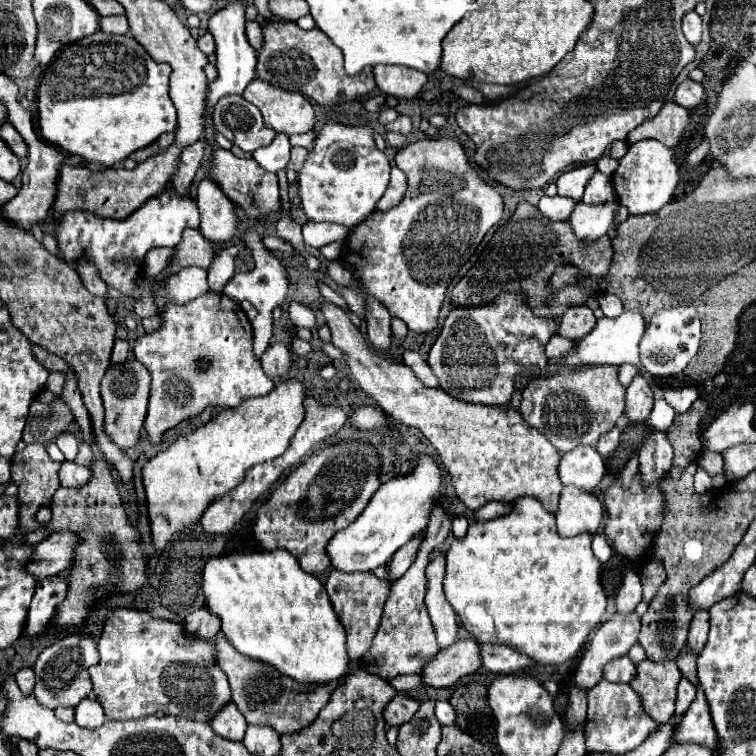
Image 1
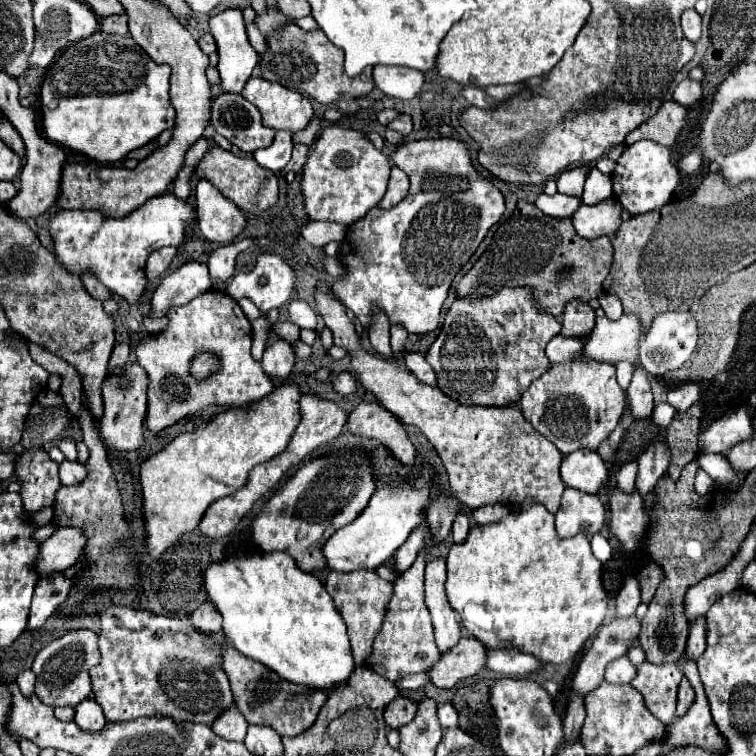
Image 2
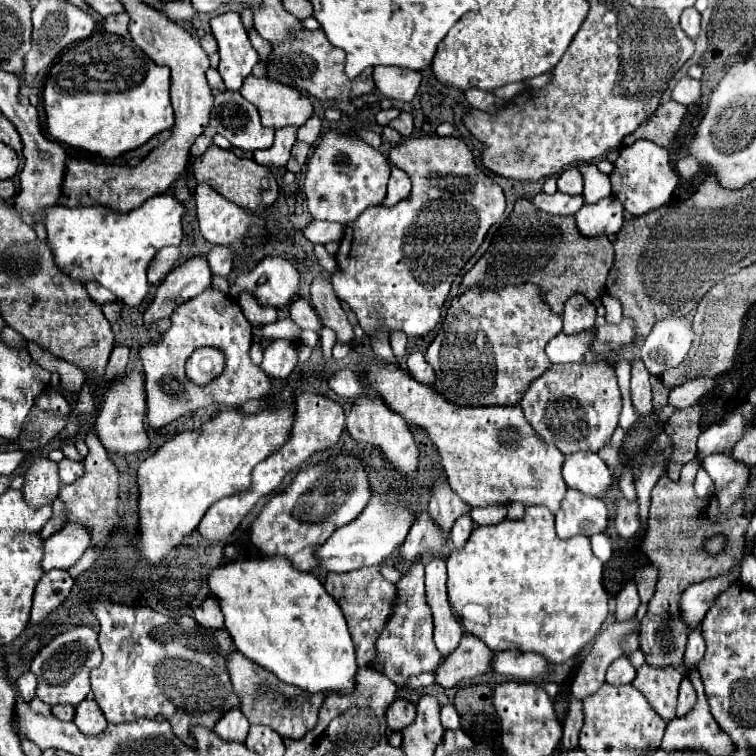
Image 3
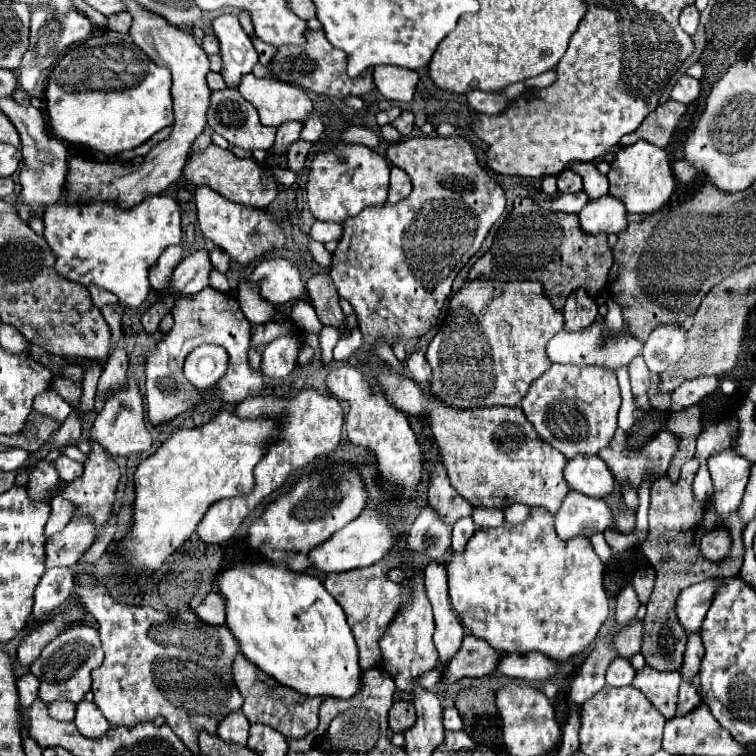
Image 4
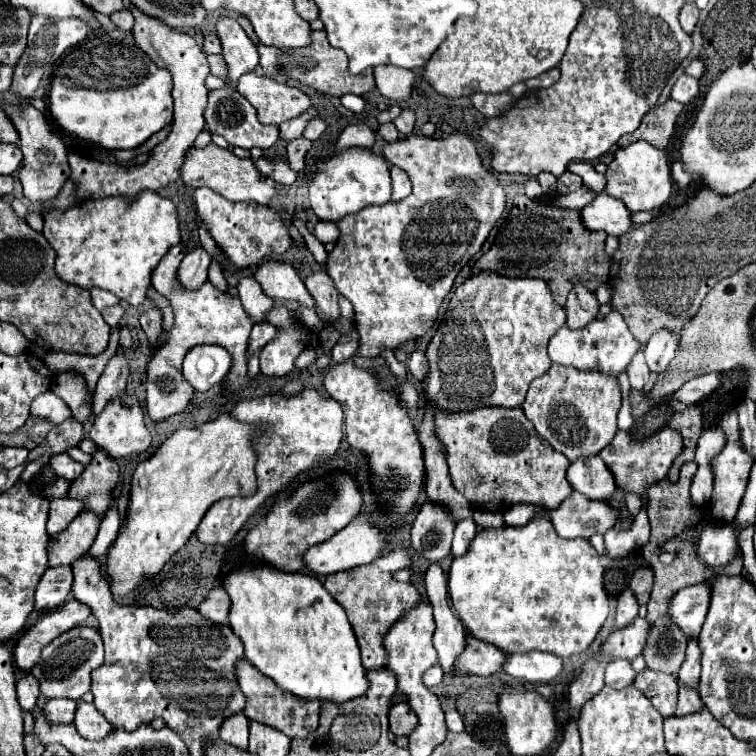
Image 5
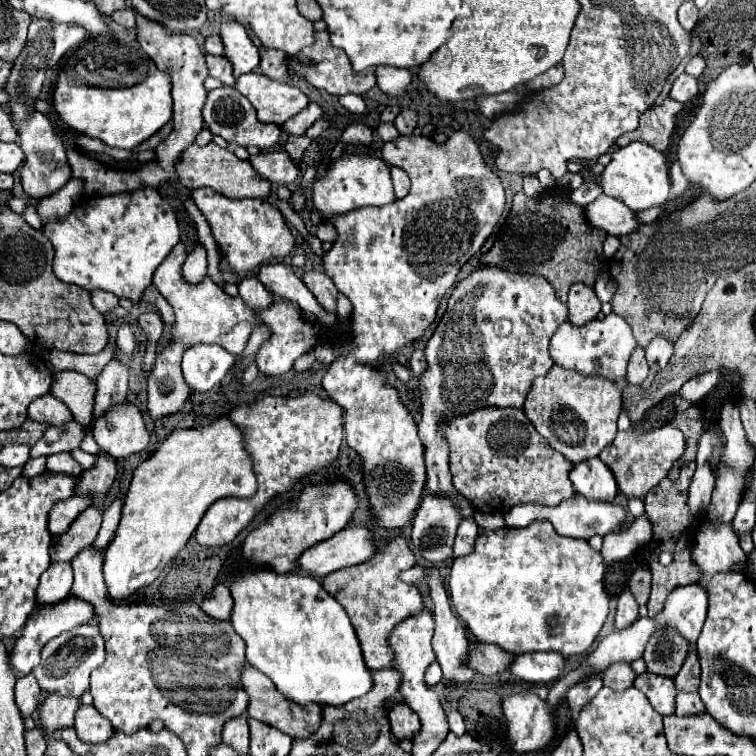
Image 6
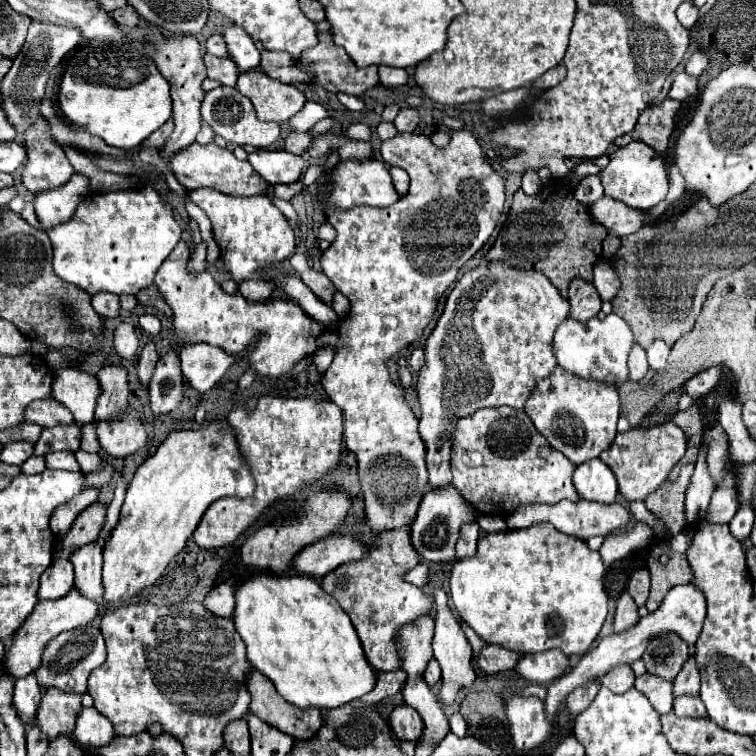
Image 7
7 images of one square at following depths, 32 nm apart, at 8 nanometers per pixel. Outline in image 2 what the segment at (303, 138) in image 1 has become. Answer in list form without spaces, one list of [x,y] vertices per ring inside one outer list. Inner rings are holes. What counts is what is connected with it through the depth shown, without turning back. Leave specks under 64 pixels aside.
[[[314,116],[304,130],[300,130],[300,132],[294,134],[294,142],[302,142],[306,146],[312,146],[314,140],[316,140],[316,136],[318,136],[318,132],[320,132],[320,120]]]

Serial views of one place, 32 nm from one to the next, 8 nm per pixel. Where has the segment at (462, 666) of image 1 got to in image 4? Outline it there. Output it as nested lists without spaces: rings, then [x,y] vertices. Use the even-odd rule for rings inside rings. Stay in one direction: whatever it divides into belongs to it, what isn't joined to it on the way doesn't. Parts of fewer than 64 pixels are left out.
[[[468,634],[462,642],[460,654],[456,654],[456,658],[444,668],[444,680],[452,682],[464,676],[490,676],[498,670],[500,656],[502,654],[484,640]]]

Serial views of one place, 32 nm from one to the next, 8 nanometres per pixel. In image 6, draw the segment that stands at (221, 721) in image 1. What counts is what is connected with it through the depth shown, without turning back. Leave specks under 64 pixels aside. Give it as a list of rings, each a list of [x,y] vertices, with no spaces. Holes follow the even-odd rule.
[[[240,716],[240,718],[234,718],[232,722],[226,722],[222,730],[222,740],[238,754],[248,754],[248,748],[250,748],[248,716]]]

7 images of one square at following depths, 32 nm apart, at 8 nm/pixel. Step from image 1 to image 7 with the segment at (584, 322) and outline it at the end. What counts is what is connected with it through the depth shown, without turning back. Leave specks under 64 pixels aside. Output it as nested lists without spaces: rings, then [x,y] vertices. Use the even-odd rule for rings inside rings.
[[[574,278],[570,282],[568,290],[568,302],[570,302],[570,316],[574,320],[588,320],[600,312],[602,298],[592,282],[586,282],[582,278]]]

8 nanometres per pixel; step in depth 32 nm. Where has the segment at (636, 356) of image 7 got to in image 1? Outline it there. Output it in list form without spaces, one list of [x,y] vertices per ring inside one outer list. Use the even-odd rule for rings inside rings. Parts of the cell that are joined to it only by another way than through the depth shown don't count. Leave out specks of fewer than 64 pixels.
[[[638,372],[632,380],[632,384],[626,388],[626,416],[630,422],[642,422],[648,420],[652,412],[652,390],[648,380],[642,372]]]

